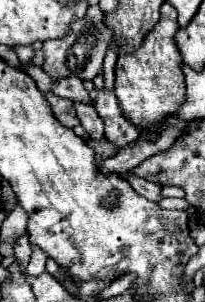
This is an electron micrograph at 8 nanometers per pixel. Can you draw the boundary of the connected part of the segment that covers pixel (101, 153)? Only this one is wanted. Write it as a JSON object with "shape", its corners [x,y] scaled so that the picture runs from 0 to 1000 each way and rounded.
{"shape":[[[429,460],[420,474],[459,493],[459,507],[468,507],[468,540],[478,540],[478,546],[488,546],[498,533],[556,520],[556,507],[566,507],[566,487],[556,487],[537,467],[517,467],[517,460],[498,460],[498,467],[449,467],[449,460]]]}

